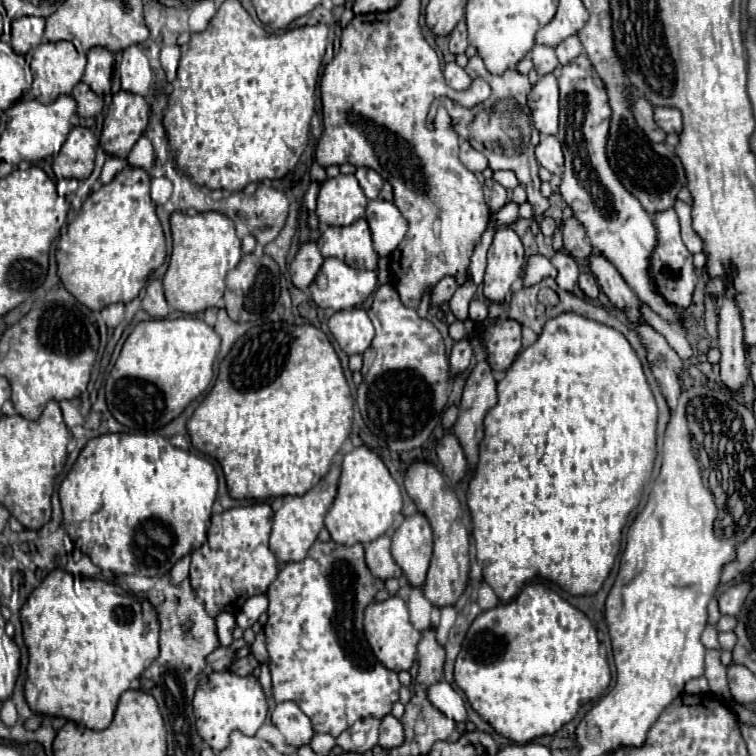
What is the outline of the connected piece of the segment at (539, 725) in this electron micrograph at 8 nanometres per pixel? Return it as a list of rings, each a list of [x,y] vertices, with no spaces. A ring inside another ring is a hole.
[[[527,584],[515,600],[511,600],[511,602],[507,602],[507,604],[499,604],[499,606],[495,606],[495,608],[491,608],[491,610],[485,610],[483,614],[479,614],[479,616],[473,620],[473,624],[469,626],[469,632],[467,632],[467,636],[465,636],[465,640],[463,640],[461,652],[459,652],[459,656],[457,656],[457,662],[455,662],[455,682],[457,682],[457,686],[465,692],[465,696],[467,696],[467,700],[469,700],[471,708],[473,708],[483,720],[487,720],[487,722],[489,722],[499,734],[503,734],[505,738],[509,738],[509,740],[513,740],[513,742],[519,742],[519,744],[525,744],[525,742],[529,742],[529,740],[533,740],[533,738],[539,738],[539,736],[545,736],[545,734],[555,734],[563,724],[571,722],[571,720],[575,718],[577,710],[579,710],[583,704],[595,700],[595,698],[609,686],[609,682],[611,682],[611,670],[609,670],[607,660],[599,654],[597,630],[595,630],[595,626],[591,624],[591,620],[589,620],[581,610],[577,610],[577,608],[571,606],[567,600],[563,600],[557,592],[553,592],[551,588],[547,588],[545,584]]]

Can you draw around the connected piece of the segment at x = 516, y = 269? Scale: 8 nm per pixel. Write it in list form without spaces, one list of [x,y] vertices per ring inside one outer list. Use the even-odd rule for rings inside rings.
[[[499,228],[495,232],[493,244],[487,254],[487,270],[485,270],[485,282],[483,282],[485,298],[491,302],[503,302],[505,296],[511,292],[511,286],[519,280],[523,264],[525,264],[525,256],[523,256],[521,238],[511,228]]]

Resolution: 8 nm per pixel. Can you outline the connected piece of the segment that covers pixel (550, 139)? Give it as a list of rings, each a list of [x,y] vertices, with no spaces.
[[[541,136],[541,142],[535,148],[535,156],[537,156],[537,162],[543,168],[547,168],[551,174],[557,174],[557,176],[563,174],[563,152],[555,136]]]

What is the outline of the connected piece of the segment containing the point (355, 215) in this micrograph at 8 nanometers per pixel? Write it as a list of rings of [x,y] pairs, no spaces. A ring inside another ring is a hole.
[[[353,174],[325,180],[317,196],[317,216],[327,226],[349,226],[365,216],[367,198]]]

